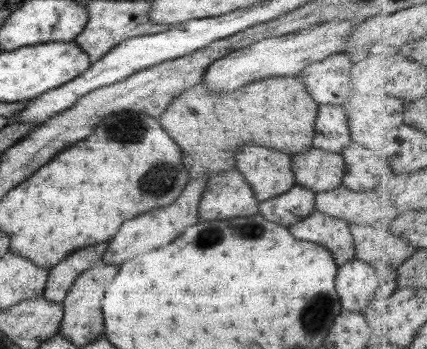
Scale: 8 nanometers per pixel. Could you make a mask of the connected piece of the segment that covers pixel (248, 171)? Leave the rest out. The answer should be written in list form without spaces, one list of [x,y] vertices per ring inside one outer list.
[[[243,145],[235,153],[235,167],[261,203],[294,186],[289,154],[259,146]]]

